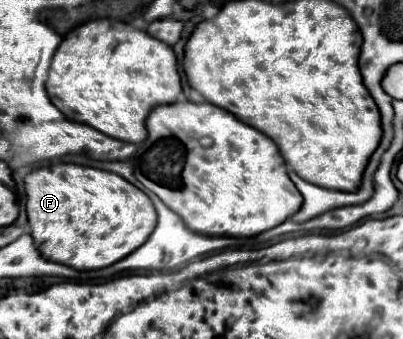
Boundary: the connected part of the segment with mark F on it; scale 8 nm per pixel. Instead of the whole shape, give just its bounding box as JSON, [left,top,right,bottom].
[25,162,157,270]

